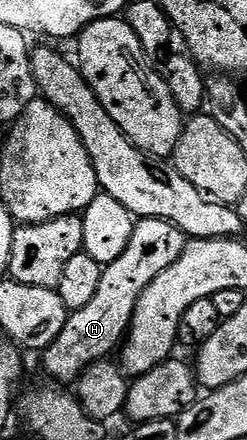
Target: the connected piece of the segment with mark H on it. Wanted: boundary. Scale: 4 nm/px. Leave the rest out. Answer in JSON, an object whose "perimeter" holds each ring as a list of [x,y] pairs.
{"perimeter":[[[154,217],[140,218],[131,231],[127,251],[123,251],[115,263],[102,268],[99,291],[95,291],[91,303],[72,310],[63,331],[59,331],[59,335],[55,335],[55,339],[40,354],[46,375],[57,381],[73,383],[88,365],[108,358],[109,352],[118,348],[128,330],[139,295],[143,295],[143,291],[147,291],[151,282],[159,279],[159,275],[163,275],[163,271],[167,271],[175,259],[179,259],[185,250],[186,240],[185,233],[170,221]]]}

